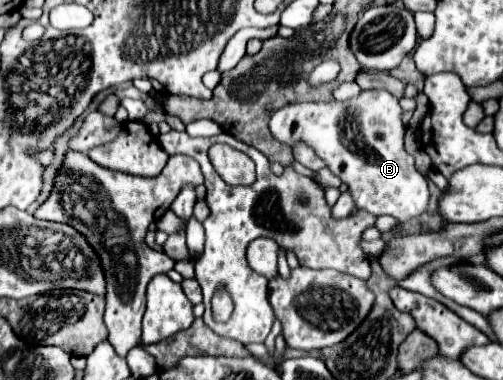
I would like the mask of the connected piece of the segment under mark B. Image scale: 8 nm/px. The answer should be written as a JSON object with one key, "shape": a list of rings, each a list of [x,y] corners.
{"shape":[[[362,90],[360,96],[348,102],[288,104],[272,114],[270,132],[288,146],[296,140],[310,144],[326,166],[348,184],[358,208],[376,216],[388,214],[400,222],[418,218],[428,208],[428,182],[404,150],[402,108],[388,90]]]}

